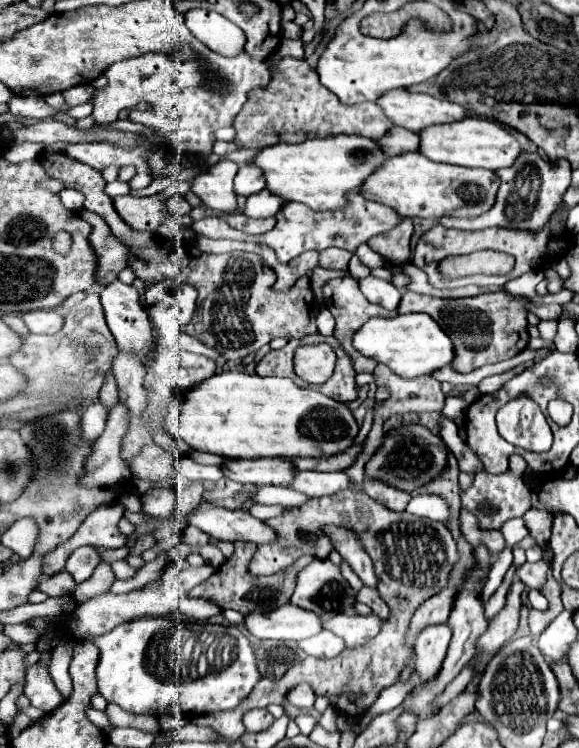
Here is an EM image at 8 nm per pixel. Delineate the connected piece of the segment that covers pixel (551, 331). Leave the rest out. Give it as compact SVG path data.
M542 319L542 321L538 323L537 328L542 339L553 339L557 332L557 324L555 320L545 321Z

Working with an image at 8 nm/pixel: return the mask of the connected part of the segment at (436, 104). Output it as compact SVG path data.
M392 89L376 99L384 115L398 127L418 133L428 125L452 123L466 117L468 111L452 101L436 99L426 93L410 93L406 89Z

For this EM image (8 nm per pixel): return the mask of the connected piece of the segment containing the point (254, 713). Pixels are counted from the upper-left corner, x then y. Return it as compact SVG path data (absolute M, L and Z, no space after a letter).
M252 709L244 715L246 731L264 731L272 723L274 723L274 717L268 713L268 709Z

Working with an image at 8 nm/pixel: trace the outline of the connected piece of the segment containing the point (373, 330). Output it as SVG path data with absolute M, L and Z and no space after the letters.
M408 313L396 317L372 317L368 319L352 337L354 349L374 359L376 363L384 363L396 375L412 379L420 375L430 375L434 369L450 365L454 357L452 341L438 327L438 323L426 313Z

